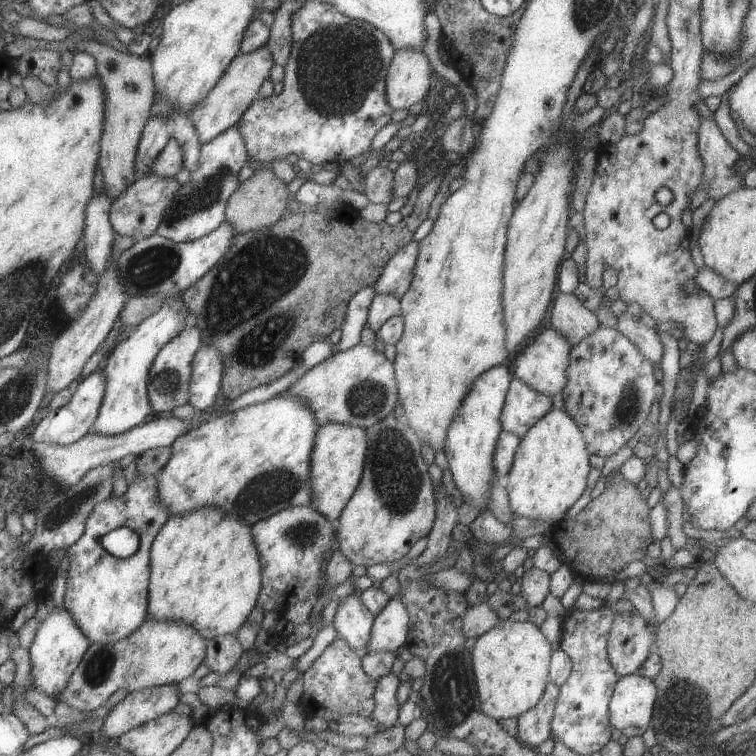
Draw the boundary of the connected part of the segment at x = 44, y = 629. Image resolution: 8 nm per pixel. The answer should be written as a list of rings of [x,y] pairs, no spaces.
[[[53,608],[52,612],[36,628],[31,645],[28,648],[31,663],[30,677],[32,686],[45,696],[57,701],[60,692],[66,687],[71,673],[77,668],[90,642],[77,628],[76,622],[63,608]]]

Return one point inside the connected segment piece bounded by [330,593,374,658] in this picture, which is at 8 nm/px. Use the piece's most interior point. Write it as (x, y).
(352, 621)

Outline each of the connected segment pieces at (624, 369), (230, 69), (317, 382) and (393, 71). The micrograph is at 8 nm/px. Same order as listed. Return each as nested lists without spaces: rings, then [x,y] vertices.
[[[599,324],[587,337],[581,339],[577,344],[570,345],[566,366],[566,383],[560,392],[563,397],[562,409],[573,419],[581,431],[589,454],[607,458],[625,445],[638,428],[645,427],[649,408],[658,391],[657,379],[658,371],[655,364],[650,363],[629,339],[610,326]]]
[[[263,45],[253,52],[233,57],[223,74],[217,79],[215,86],[187,112],[187,117],[192,122],[198,142],[210,141],[216,134],[222,133],[230,126],[237,124],[244,110],[258,97],[258,90],[265,79],[269,78],[269,68],[274,60],[268,46]]]
[[[359,342],[347,350],[335,352],[325,360],[309,368],[299,379],[279,394],[288,395],[302,401],[312,411],[318,426],[331,423],[344,424],[350,427],[367,428],[384,416],[395,412],[398,404],[396,380],[392,362],[385,359],[383,353]]]
[[[403,48],[395,50],[384,80],[387,104],[392,110],[399,110],[408,109],[411,104],[426,100],[428,91],[431,89],[429,78],[431,78],[429,61],[421,49]]]

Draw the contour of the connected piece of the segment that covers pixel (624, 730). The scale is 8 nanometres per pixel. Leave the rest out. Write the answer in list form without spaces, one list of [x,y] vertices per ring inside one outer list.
[[[635,673],[618,677],[608,702],[608,719],[616,734],[641,736],[649,727],[655,701],[656,686],[650,678]]]

